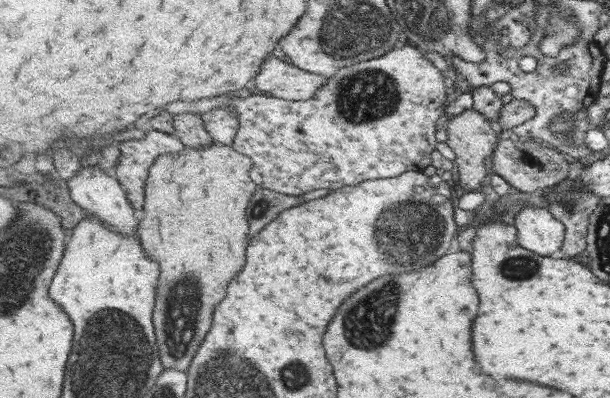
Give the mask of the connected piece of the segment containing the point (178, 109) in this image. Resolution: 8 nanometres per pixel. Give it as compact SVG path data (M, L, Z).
M401 43L399 48L394 49L394 52L388 52L388 54L380 58L369 58L368 60L364 60L364 62L358 62L352 66L342 68L338 74L334 74L334 76L328 79L328 82L324 84L324 87L320 91L316 92L318 96L314 96L310 100L284 100L281 97L262 92L256 95L247 93L242 95L216 96L214 98L204 98L197 102L172 102L172 104L166 104L166 106L161 106L158 109L175 115L184 112L194 112L203 116L207 112L210 112L210 110L214 110L214 108L230 108L232 112L238 114L238 120L240 120L241 124L237 139L232 146L238 152L244 154L244 156L248 156L254 160L254 167L250 170L252 180L262 188L276 190L276 192L282 192L282 194L300 196L300 194L306 194L306 192L312 192L312 190L318 190L318 188L334 190L355 185L365 180L392 178L408 171L426 170L432 164L432 153L436 150L436 144L439 144L439 142L436 142L436 124L438 124L440 116L445 113L444 108L447 107L449 102L450 97L446 94L448 87L446 74L437 65L432 64L426 58L425 54L416 49L415 45L411 46Z

